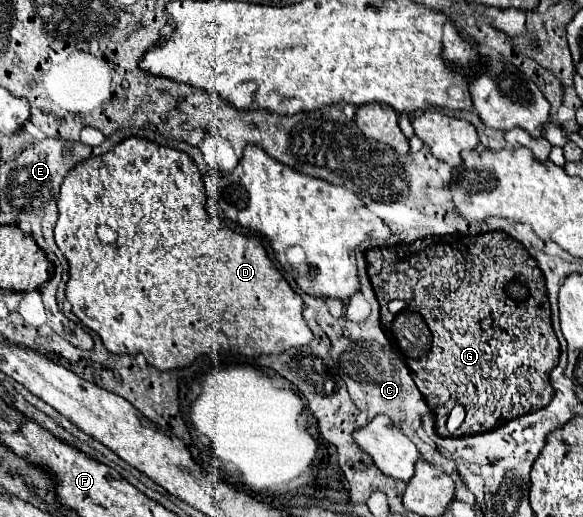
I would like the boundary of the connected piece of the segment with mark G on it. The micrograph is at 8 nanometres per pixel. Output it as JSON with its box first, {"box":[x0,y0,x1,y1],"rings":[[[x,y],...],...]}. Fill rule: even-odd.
{"box":[366,232,560,436],"rings":[[[506,232],[430,238],[410,246],[372,248],[366,252],[366,260],[368,276],[380,306],[388,308],[390,300],[404,300],[408,302],[406,308],[422,314],[422,322],[426,322],[426,330],[430,330],[430,354],[420,362],[408,362],[408,368],[426,404],[436,416],[438,436],[444,436],[446,416],[454,404],[466,408],[466,420],[458,428],[458,436],[468,436],[488,432],[526,412],[540,410],[552,400],[550,372],[558,364],[560,344],[550,324],[550,302],[544,274],[518,240],[510,238]],[[512,282],[526,286],[532,298],[510,298],[506,288]]]}

